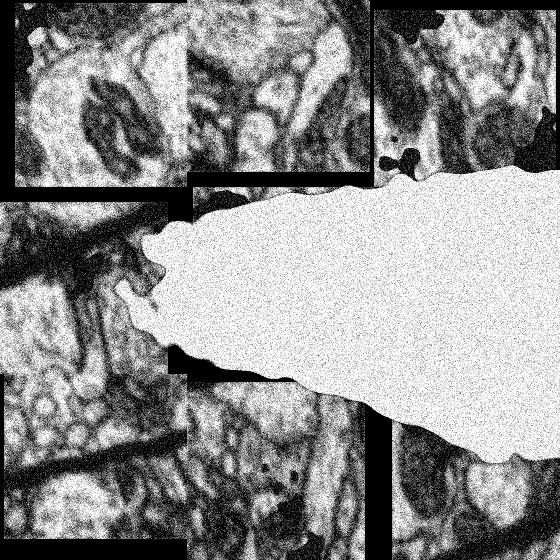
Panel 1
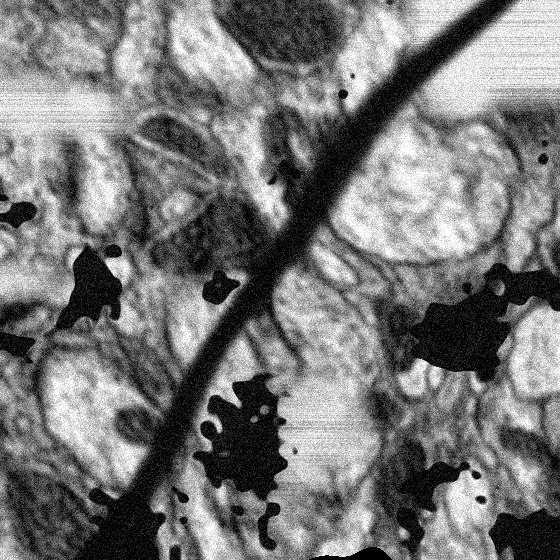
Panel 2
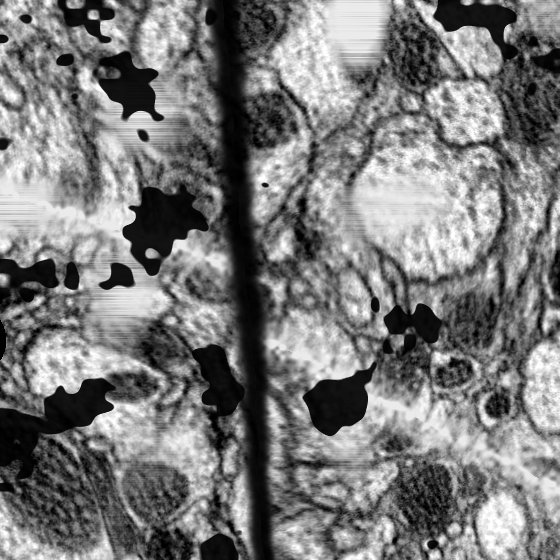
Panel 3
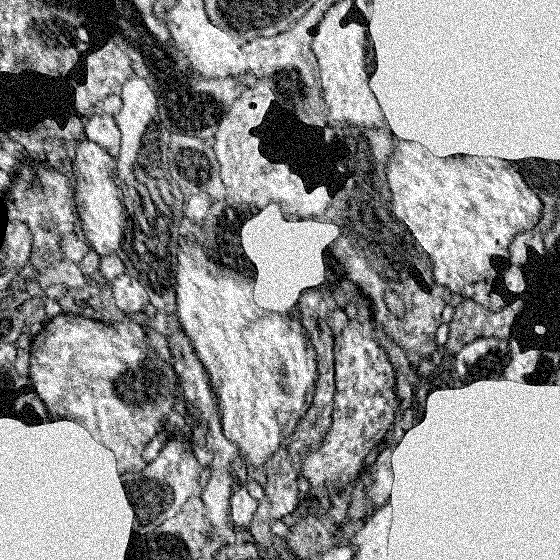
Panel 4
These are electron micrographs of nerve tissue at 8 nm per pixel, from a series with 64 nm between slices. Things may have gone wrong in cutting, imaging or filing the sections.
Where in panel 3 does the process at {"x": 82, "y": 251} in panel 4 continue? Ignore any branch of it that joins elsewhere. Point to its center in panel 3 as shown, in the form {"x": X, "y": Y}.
{"x": 84, "y": 252}

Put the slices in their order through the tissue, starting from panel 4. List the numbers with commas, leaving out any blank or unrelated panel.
4, 1, 2, 3

